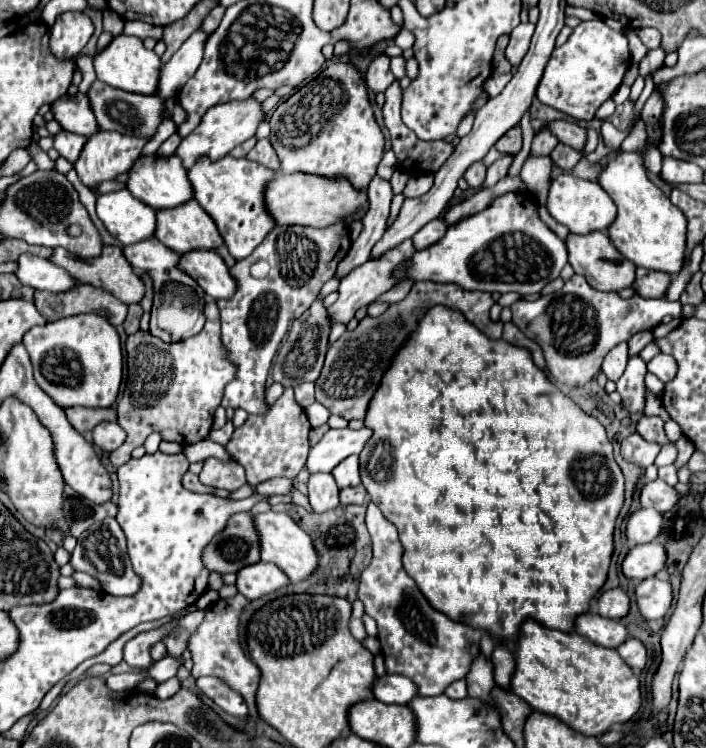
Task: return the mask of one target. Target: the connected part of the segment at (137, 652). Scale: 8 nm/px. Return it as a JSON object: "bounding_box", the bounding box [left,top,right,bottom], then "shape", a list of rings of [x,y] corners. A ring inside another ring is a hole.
{"bounding_box":[123,618,179,670],"shape":[[[175,618],[173,622],[169,622],[169,624],[165,624],[165,626],[157,628],[157,630],[143,632],[143,634],[137,634],[135,638],[131,638],[131,640],[125,644],[125,648],[123,648],[123,660],[125,660],[129,666],[133,666],[133,668],[147,670],[147,668],[153,664],[153,660],[151,660],[151,656],[149,656],[149,646],[155,644],[155,642],[159,642],[163,636],[167,636],[167,634],[175,628],[177,620],[179,620],[179,618]]]}

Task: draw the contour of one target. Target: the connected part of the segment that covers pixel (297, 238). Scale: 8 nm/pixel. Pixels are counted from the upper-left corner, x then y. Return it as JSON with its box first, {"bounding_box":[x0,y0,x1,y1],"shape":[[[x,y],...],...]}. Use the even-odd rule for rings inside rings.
{"bounding_box":[217,222,351,414],"shape":[[[337,222],[337,224],[325,226],[325,228],[275,226],[269,232],[269,236],[265,236],[265,240],[255,248],[255,252],[251,256],[247,256],[245,260],[239,260],[231,268],[231,276],[237,282],[237,292],[229,300],[217,300],[219,314],[221,314],[221,344],[227,350],[227,358],[233,360],[233,364],[237,364],[237,376],[233,378],[231,384],[225,386],[225,392],[223,392],[223,402],[221,402],[223,408],[243,408],[249,414],[265,414],[267,412],[265,382],[269,376],[271,360],[273,360],[283,336],[287,334],[289,324],[295,318],[299,318],[313,304],[321,286],[335,274],[337,264],[349,252],[349,246],[351,246],[351,238],[349,238],[349,230],[347,230],[345,222]],[[257,260],[267,260],[271,264],[269,274],[261,280],[253,278],[249,272]]]}

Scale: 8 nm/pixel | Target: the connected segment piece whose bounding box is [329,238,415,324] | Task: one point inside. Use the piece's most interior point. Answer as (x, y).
(370, 280)

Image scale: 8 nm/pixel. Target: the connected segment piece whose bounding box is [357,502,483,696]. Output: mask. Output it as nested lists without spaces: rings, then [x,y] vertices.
[[[371,502],[367,506],[367,530],[371,534],[373,558],[359,576],[357,598],[363,602],[365,614],[377,622],[377,638],[381,642],[385,670],[411,678],[419,696],[439,696],[449,684],[465,678],[473,656],[479,652],[479,640],[483,634],[429,608],[429,602],[401,564],[403,548],[395,526],[385,520],[381,510]]]

